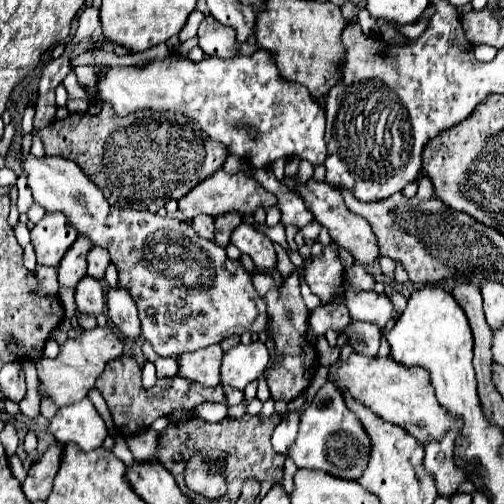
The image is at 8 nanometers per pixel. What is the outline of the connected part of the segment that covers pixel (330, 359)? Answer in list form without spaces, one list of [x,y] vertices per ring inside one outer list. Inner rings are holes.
[[[320,336],[316,343],[316,350],[319,353],[319,363],[332,365],[340,357],[340,348],[331,346],[325,336]]]

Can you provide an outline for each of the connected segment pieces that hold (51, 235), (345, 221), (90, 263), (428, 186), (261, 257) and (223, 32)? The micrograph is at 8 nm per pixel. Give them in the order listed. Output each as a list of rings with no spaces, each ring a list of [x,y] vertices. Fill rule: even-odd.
[[[45,214],[31,230],[31,244],[37,254],[37,264],[59,266],[77,236],[79,234],[63,218],[63,214]]]
[[[293,178],[287,182],[287,186],[289,186],[289,188],[295,188],[295,190],[301,194],[301,198],[305,200],[307,208],[313,212],[313,216],[317,218],[317,222],[323,224],[325,228],[329,228],[333,242],[339,244],[341,248],[349,250],[351,256],[353,256],[359,264],[371,264],[371,262],[377,260],[377,256],[379,256],[379,246],[377,246],[377,238],[375,238],[375,234],[373,234],[369,222],[363,220],[363,218],[359,218],[359,216],[353,214],[351,210],[347,210],[345,202],[343,202],[343,196],[339,194],[337,188],[333,188],[333,186],[327,184],[327,182],[315,182],[315,180],[309,180],[305,186],[295,186],[295,180],[293,180]]]
[[[93,246],[91,250],[89,250],[89,254],[87,254],[87,274],[91,276],[91,278],[97,278],[97,280],[101,280],[103,278],[103,274],[105,274],[105,268],[109,266],[109,254],[107,254],[107,250],[103,250],[103,248],[99,248],[99,246]]]
[[[421,176],[421,178],[419,178],[417,198],[421,198],[421,200],[429,200],[429,198],[433,198],[433,182],[431,182],[431,180],[427,180],[425,176]]]
[[[241,222],[231,234],[231,244],[235,244],[243,254],[251,256],[257,270],[275,270],[277,256],[273,242],[265,234],[257,232],[253,226]]]
[[[207,16],[207,20],[199,26],[199,48],[207,56],[219,58],[233,58],[239,54],[245,56],[257,50],[257,46],[251,46],[247,42],[239,44],[235,30],[219,24],[213,16]]]

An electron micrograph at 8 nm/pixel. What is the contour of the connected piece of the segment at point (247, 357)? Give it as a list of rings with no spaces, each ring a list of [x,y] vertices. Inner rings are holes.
[[[261,340],[239,344],[231,348],[223,358],[221,384],[229,384],[243,390],[249,382],[257,380],[265,372],[269,360],[271,360],[269,350]]]

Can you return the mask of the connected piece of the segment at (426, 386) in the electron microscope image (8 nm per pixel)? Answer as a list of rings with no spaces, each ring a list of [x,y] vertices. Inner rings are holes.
[[[351,354],[337,372],[335,384],[339,390],[347,388],[359,402],[369,406],[383,420],[409,430],[423,444],[427,456],[423,458],[423,466],[433,478],[439,496],[457,494],[457,488],[471,478],[465,466],[459,466],[455,462],[455,440],[461,436],[463,422],[459,422],[461,418],[453,416],[449,410],[443,410],[443,406],[437,402],[435,390],[431,386],[431,376],[425,368],[405,366],[401,362],[395,362],[391,356],[377,358]]]

